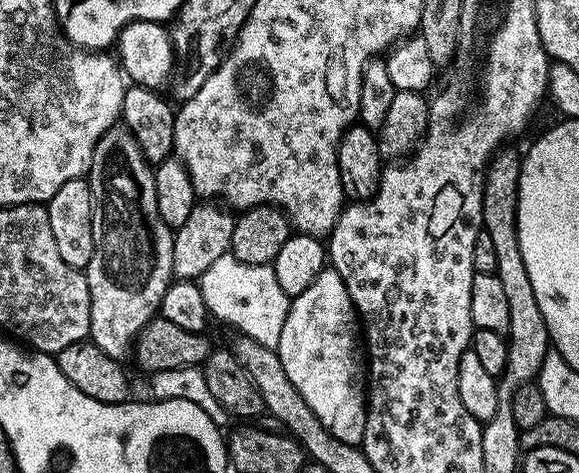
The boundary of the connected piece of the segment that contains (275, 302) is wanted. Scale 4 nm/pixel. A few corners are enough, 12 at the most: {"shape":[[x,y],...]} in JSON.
{"shape":[[223,255],[200,275],[208,314],[279,348],[290,296],[271,265]]}

